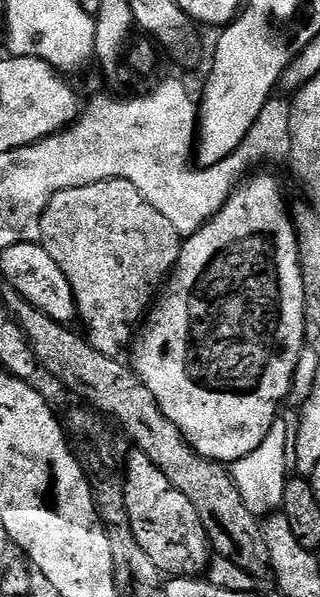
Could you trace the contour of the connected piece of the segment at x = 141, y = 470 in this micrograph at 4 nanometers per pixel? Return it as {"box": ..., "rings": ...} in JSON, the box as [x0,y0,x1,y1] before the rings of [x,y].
{"box":[123,451,211,578],"rings":[[[133,451],[129,462],[123,465],[127,513],[135,539],[146,551],[148,558],[163,575],[174,577],[200,578],[211,562],[211,546],[203,523],[183,491],[171,487],[171,479],[139,451]]]}

